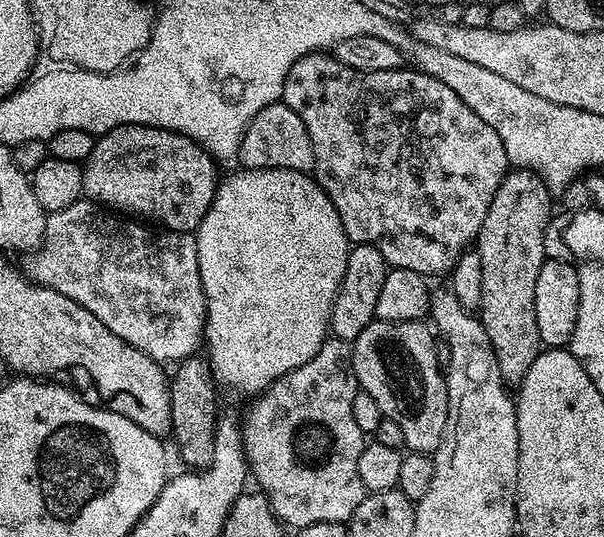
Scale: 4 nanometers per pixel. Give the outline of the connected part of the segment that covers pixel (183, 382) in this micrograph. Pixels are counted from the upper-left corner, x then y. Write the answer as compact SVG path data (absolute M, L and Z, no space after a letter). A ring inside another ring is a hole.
M204 358L180 360L169 383L171 401L171 439L177 442L177 451L189 469L204 469L213 463L213 439L217 436L217 391L213 388L214 372Z

